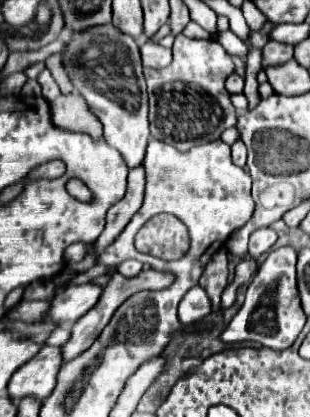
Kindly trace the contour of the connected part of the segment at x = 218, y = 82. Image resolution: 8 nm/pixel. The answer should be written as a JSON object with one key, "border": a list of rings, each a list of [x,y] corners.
{"border":[[[182,34],[176,36],[172,54],[173,60],[170,66],[162,70],[144,68],[150,94],[150,132],[152,138],[166,142],[178,148],[180,152],[186,152],[192,146],[218,140],[226,128],[232,128],[236,124],[236,110],[230,102],[230,92],[226,92],[224,88],[224,80],[234,72],[234,62],[232,56],[216,40],[190,40]]]}

